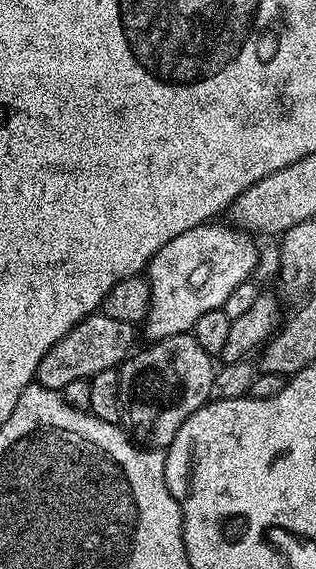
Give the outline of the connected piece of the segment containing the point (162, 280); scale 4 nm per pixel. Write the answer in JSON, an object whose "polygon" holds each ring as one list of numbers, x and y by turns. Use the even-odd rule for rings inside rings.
{"polygon":[[206,223,191,231,183,231,183,235,171,239,167,247,163,247,150,259,147,280,151,287,151,303,149,314,145,316,143,322,143,330,145,329,150,342,162,341,171,335,190,332,206,311,222,308,227,295,231,295,231,291,235,291,239,283,248,281,254,276,253,268,257,265,257,245,253,241,256,240,246,230,238,229,232,224,217,224,221,223]]}

